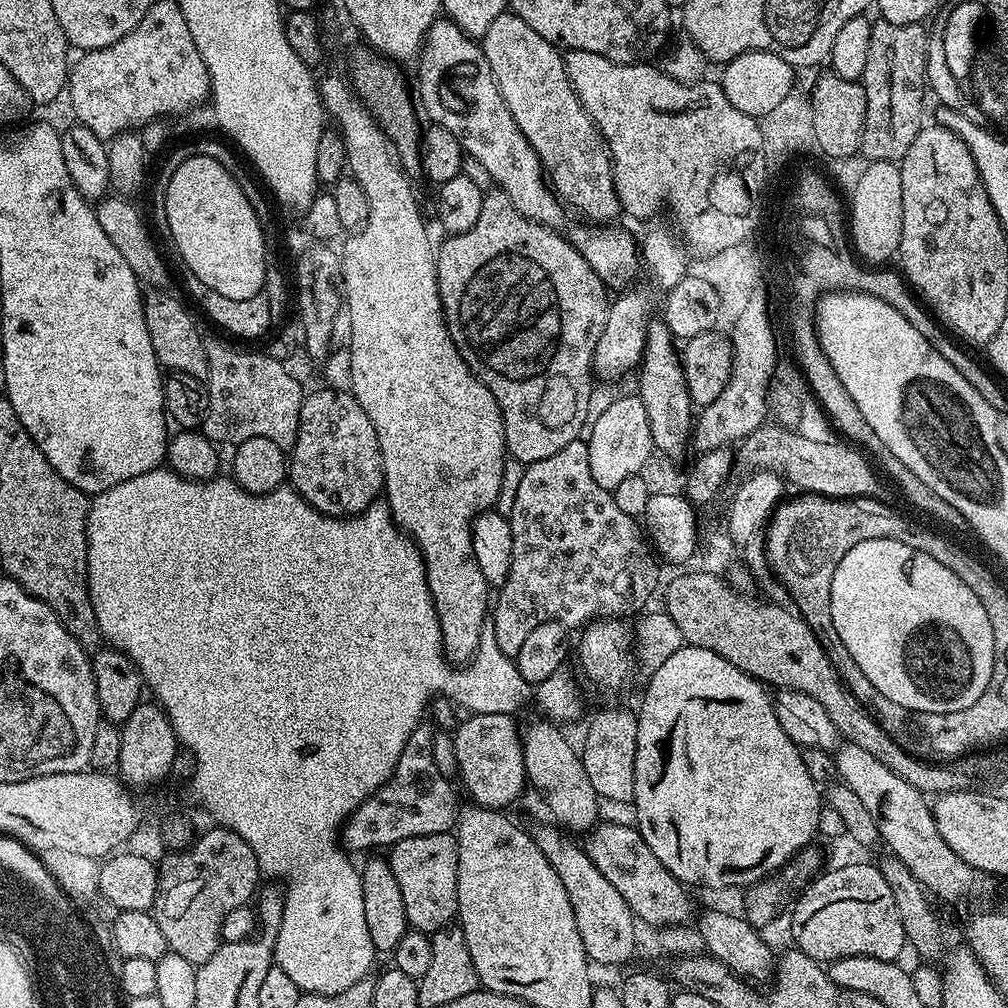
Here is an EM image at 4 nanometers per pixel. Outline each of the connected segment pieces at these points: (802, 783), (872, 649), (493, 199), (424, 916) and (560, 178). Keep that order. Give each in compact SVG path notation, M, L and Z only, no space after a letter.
M685 646L680 648L674 654L670 654L670 658L666 658L666 662L662 662L662 666L658 666L658 670L654 670L647 677L648 689L644 692L644 701L638 707L638 746L634 754L634 809L636 808L636 820L642 838L646 842L646 846L650 846L650 850L654 850L654 858L658 858L658 862L662 862L662 866L666 866L666 870L676 880L685 886L693 886L697 884L700 888L741 888L747 889L749 886L760 883L761 880L767 880L773 874L779 873L795 857L796 853L803 848L809 847L813 843L812 836L818 833L818 814L822 807L822 792L814 782L814 778L810 778L810 770L806 770L806 762L802 762L802 751L796 747L790 738L786 738L786 730L782 730L782 726L778 722L778 718L774 714L774 700L770 695L769 689L754 677L746 675L742 670L738 670L738 666L730 666L726 662L726 658L714 656L710 650L702 650Z
M879 538L874 541L859 542L841 562L834 571L833 586L830 590L830 602L832 603L832 614L835 629L842 638L842 645L850 652L851 658L862 668L870 682L878 688L893 702L898 702L912 711L913 714L926 711L950 712L966 710L973 706L978 698L986 690L990 682L990 674L994 670L994 630L990 630L990 617L986 614L982 602L978 602L978 594L954 574L954 570L946 570L942 562L934 562L930 554L922 554L922 550L914 550L914 546L906 546L906 542L894 542L890 538Z
M497 186L493 187L491 192L484 193L478 222L474 222L470 230L449 235L447 239L448 241L441 248L439 245L436 252L436 281L444 305L444 322L448 326L450 338L456 343L456 349L460 352L461 358L468 363L469 370L487 386L490 394L494 394L498 402L504 423L504 441L508 447L508 456L525 466L534 462L542 462L542 458L550 458L550 454L558 454L562 446L574 442L585 431L588 407L594 387L592 359L594 350L598 346L598 338L602 338L602 330L606 330L610 303L609 289L602 282L602 278L598 278L598 274L590 270L590 262L586 262L586 258L578 254L576 247L568 241L567 235L561 234L557 229L550 228L546 224L539 224L526 218L526 214L519 212L514 207L514 202L510 202L510 198L506 198L504 191Z
M452 832L402 838L402 842L391 845L386 859L402 889L402 906L406 906L409 929L431 934L457 919L458 850Z
M509 10L494 18L490 30L482 38L482 47L486 54L486 62L490 62L490 70L502 98L506 102L506 110L514 114L514 122L518 122L518 130L526 134L526 142L534 146L544 167L545 177L557 196L569 209L589 216L592 222L612 222L616 215L621 215L620 198L614 186L612 173L612 155L608 153L608 143L602 138L596 123L586 114L582 102L572 89L572 83L564 69L564 58L561 49L546 42L542 34L534 34L522 18Z

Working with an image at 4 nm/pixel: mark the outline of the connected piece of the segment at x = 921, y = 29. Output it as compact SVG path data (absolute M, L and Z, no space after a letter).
M877 19L870 34L870 54L866 58L866 70L862 81L866 90L866 122L862 130L859 155L866 161L904 159L906 150L920 133L924 120L924 96L926 97L926 54L928 53L929 29L924 24L894 26L894 22Z

